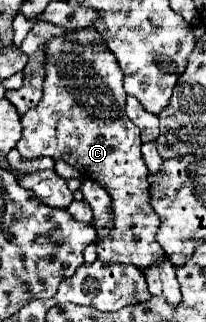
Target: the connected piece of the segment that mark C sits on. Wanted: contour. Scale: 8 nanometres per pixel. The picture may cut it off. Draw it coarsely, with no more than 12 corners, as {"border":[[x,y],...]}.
{"border":[[46,42],[22,158],[66,160],[112,198],[100,262],[156,242],[140,130],[102,44]]}

